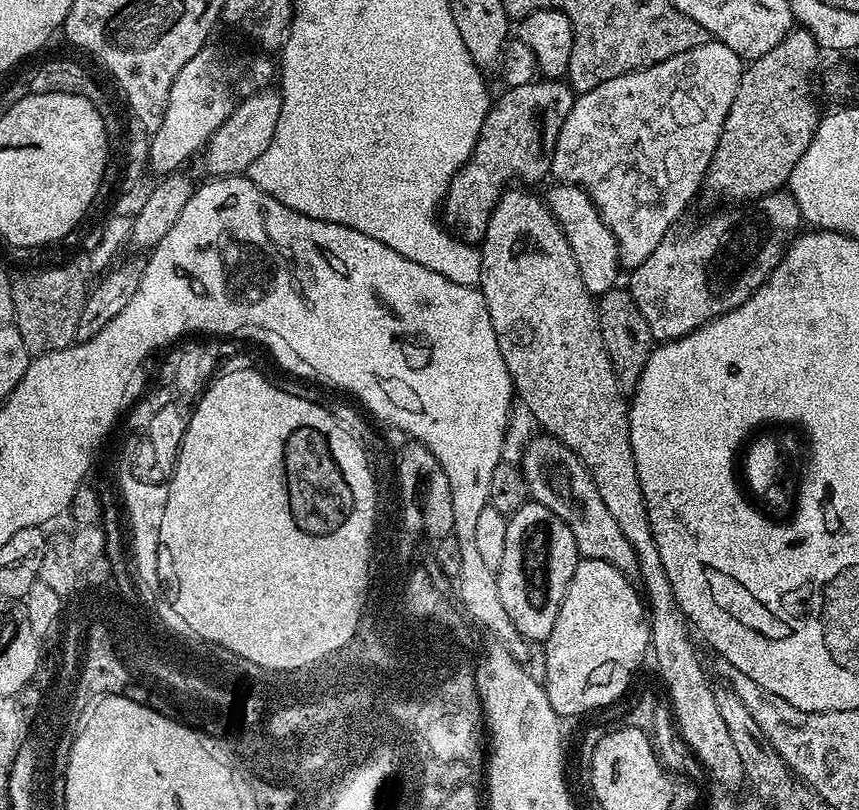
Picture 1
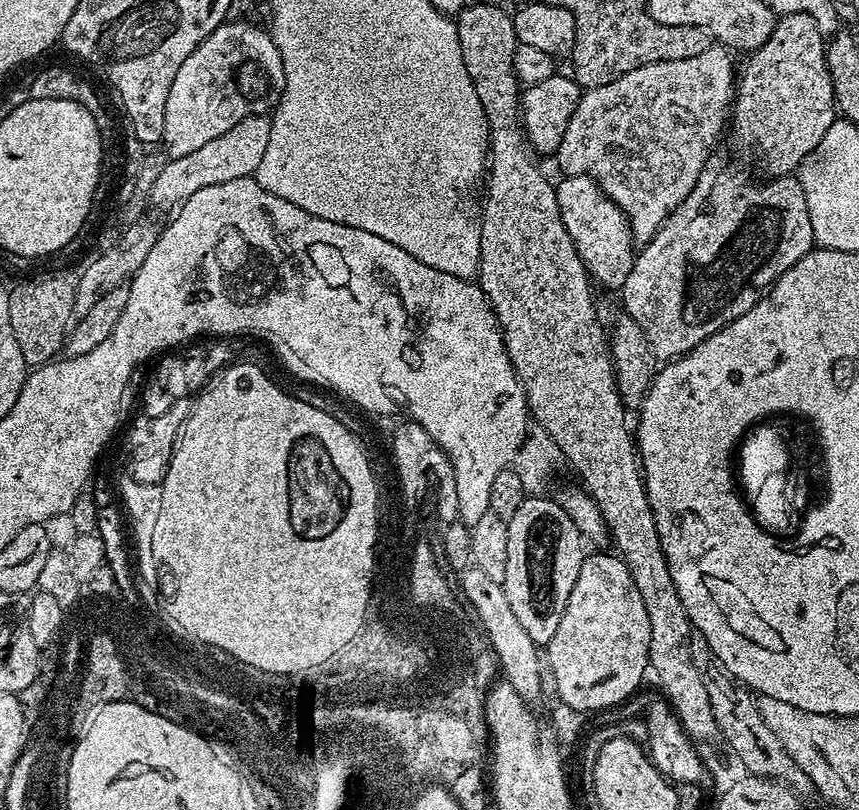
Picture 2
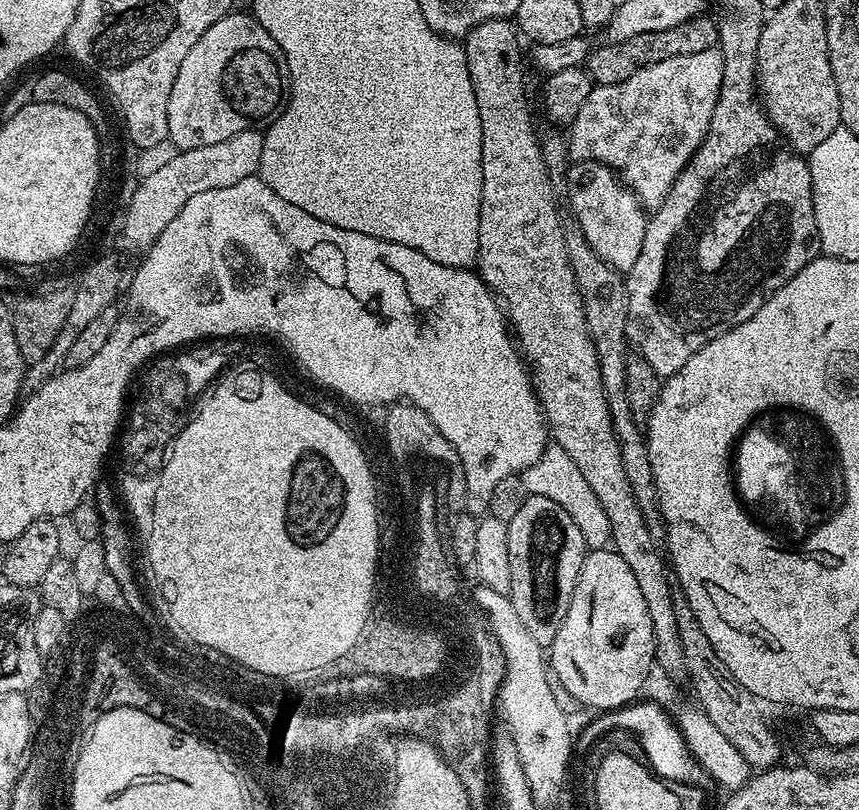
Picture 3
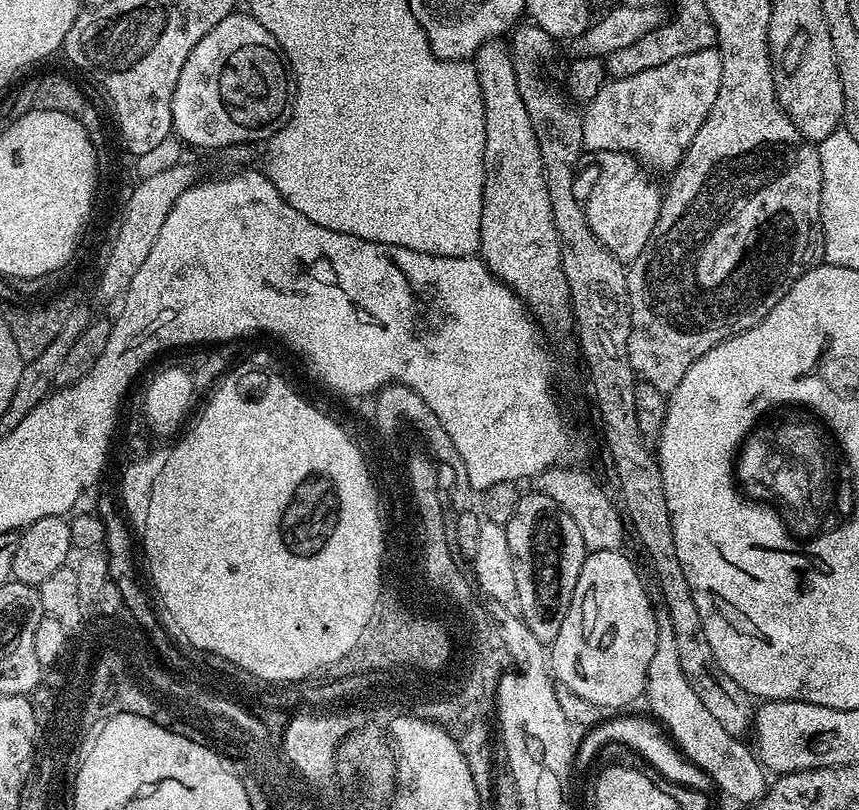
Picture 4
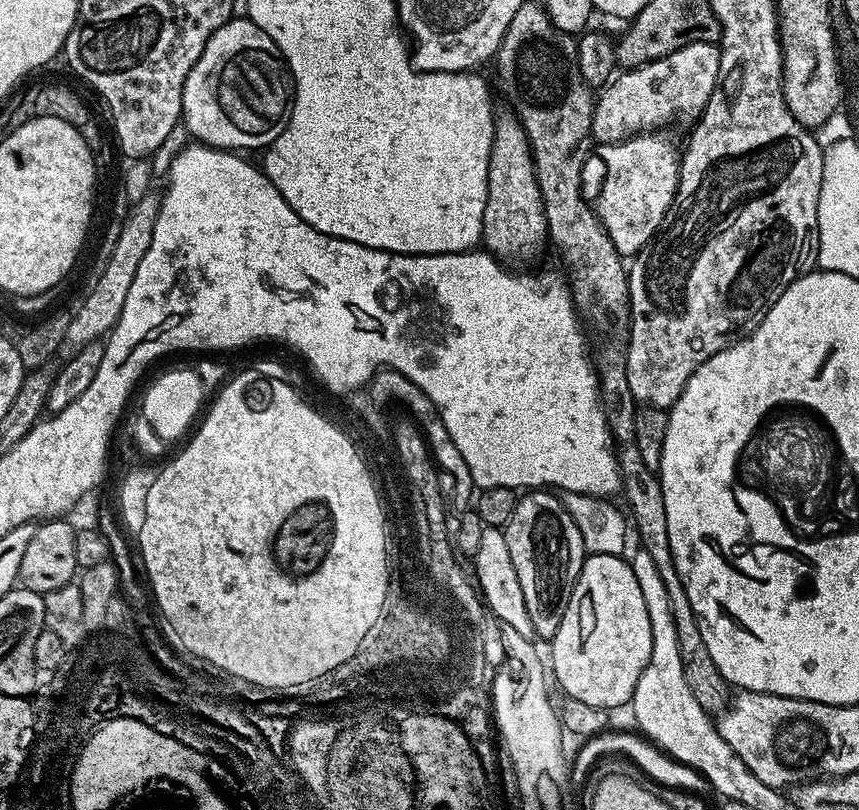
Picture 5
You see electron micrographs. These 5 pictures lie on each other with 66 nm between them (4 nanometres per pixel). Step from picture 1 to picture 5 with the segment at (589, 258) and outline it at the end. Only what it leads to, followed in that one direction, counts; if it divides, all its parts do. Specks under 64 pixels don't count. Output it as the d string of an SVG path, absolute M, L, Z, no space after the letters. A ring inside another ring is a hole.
M660 130L642 132L629 140L601 144L600 160L604 163L604 181L600 197L594 200L596 215L610 234L610 242L625 258L635 257L664 223L666 214L676 197L680 177L681 149Z

